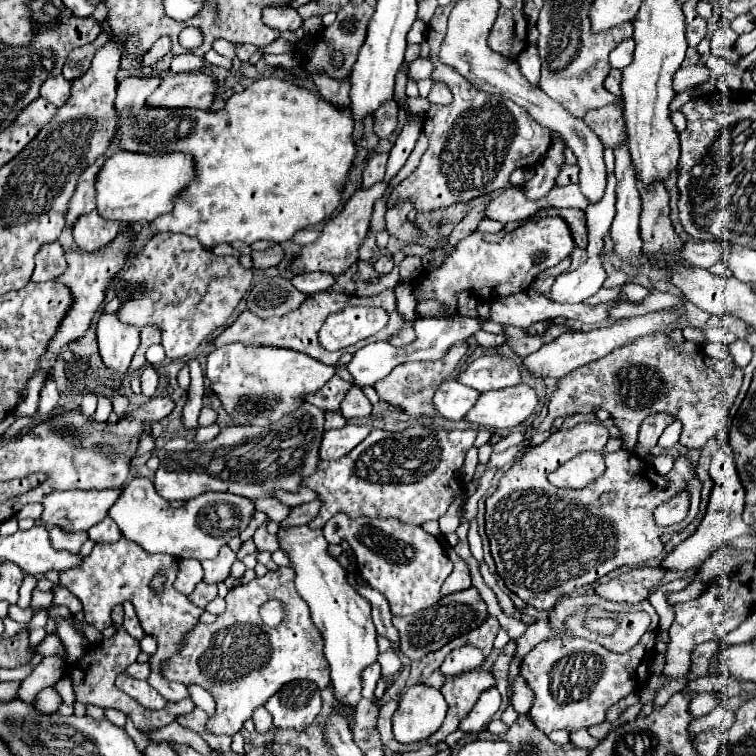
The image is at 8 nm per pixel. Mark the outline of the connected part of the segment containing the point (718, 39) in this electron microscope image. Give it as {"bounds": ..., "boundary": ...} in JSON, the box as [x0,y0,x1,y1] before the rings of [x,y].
{"bounds":[710,28,738,49],"boundary":[[[718,28],[714,31],[711,40],[710,40],[710,46],[711,49],[721,49],[726,48],[730,49],[735,44],[736,40],[738,38],[738,35],[735,31],[733,31],[731,28]]]}

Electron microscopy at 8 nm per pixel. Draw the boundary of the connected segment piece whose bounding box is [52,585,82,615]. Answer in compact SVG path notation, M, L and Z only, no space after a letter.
M56 585L56 587L54 587L54 599L52 599L52 605L54 605L54 607L64 605L64 607L70 609L72 615L76 615L76 613L82 609L82 603L80 603L66 587L62 587L62 585Z

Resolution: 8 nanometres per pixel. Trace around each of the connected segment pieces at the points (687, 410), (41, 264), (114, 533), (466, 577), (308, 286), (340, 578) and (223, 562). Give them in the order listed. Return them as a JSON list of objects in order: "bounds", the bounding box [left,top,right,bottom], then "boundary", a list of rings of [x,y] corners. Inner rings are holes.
[{"bounds":[538,333,742,451],"boundary":[[[664,333],[646,335],[634,341],[634,345],[622,345],[622,349],[558,379],[556,391],[550,395],[548,417],[538,431],[548,431],[558,417],[606,409],[614,419],[614,425],[622,431],[624,449],[632,451],[640,423],[652,413],[666,411],[682,421],[680,443],[686,449],[700,449],[724,425],[724,417],[742,385],[742,375],[742,369],[734,367],[730,371],[726,361],[708,357],[702,347],[690,341],[670,349]]]},{"bounds":[32,241,66,281],"boundary":[[[52,241],[52,243],[46,243],[50,247],[56,245],[56,251],[38,251],[40,257],[36,255],[36,269],[34,269],[34,275],[32,275],[32,281],[50,281],[50,279],[56,279],[60,277],[64,271],[66,271],[66,257],[64,257],[64,249],[58,241]],[[42,253],[46,253],[46,259],[42,261]]]},{"bounds":[88,517,122,543],"boundary":[[[106,517],[104,521],[100,521],[98,525],[88,529],[88,539],[94,541],[94,543],[114,543],[120,537],[122,537],[122,533],[120,533],[118,525],[110,517]]]},{"bounds":[442,549,472,597],"boundary":[[[454,549],[448,551],[452,563],[454,563],[454,573],[446,579],[448,583],[444,583],[442,587],[442,597],[448,595],[448,593],[458,593],[458,591],[464,591],[464,589],[470,589],[472,587],[472,581],[470,581],[470,571],[468,571],[468,565],[456,555]],[[448,591],[448,593],[446,593]]]},{"bounds":[292,273,336,295],"boundary":[[[302,273],[292,279],[292,285],[306,295],[328,291],[332,289],[334,283],[336,283],[336,277],[332,273]]]},{"bounds":[278,525,378,707],"boundary":[[[306,525],[280,529],[278,537],[280,549],[284,549],[292,559],[298,595],[308,603],[312,623],[322,633],[324,657],[330,663],[334,697],[346,707],[356,705],[362,697],[360,673],[378,657],[376,629],[370,617],[370,603],[352,589],[352,585],[346,581],[344,567],[328,555],[328,541],[324,539],[322,529],[310,529]]]},{"bounds":[202,545,236,583],"boundary":[[[226,545],[218,551],[218,555],[210,561],[202,561],[204,567],[204,583],[220,583],[230,575],[230,567],[236,561],[236,553],[230,551]]]}]

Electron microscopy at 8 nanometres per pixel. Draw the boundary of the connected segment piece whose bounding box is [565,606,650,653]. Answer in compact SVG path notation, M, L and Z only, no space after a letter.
M591 606L589 607L589 617L593 619L615 618L619 622L619 628L612 635L602 635L602 633L596 633L590 631L590 629L586 629L583 625L584 621L575 621L575 615L569 616L566 619L565 625L570 631L574 631L574 635L584 637L584 639L590 639L590 641L596 641L596 643L600 643L606 649L616 651L616 653L630 651L638 643L638 639L646 633L646 629L650 625L648 613L642 613L642 611L629 612L624 615L609 612L597 606Z

